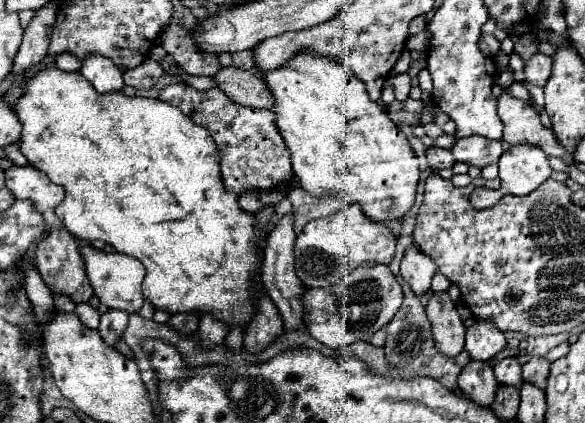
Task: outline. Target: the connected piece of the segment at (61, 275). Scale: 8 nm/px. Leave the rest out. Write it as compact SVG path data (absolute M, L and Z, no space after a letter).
M66 229L52 231L46 239L40 241L40 245L36 249L36 267L38 267L38 273L42 275L42 279L48 283L48 287L52 291L62 291L62 293L70 295L76 303L88 301L94 293L92 287L90 287L90 281L86 277L76 239Z

